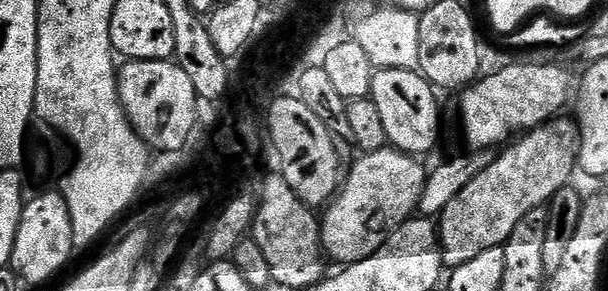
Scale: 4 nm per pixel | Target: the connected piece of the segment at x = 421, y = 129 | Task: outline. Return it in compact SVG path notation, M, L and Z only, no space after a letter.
M379 69L373 74L369 97L380 118L386 142L403 153L422 155L437 145L441 133L441 109L437 106L438 94L416 69Z

